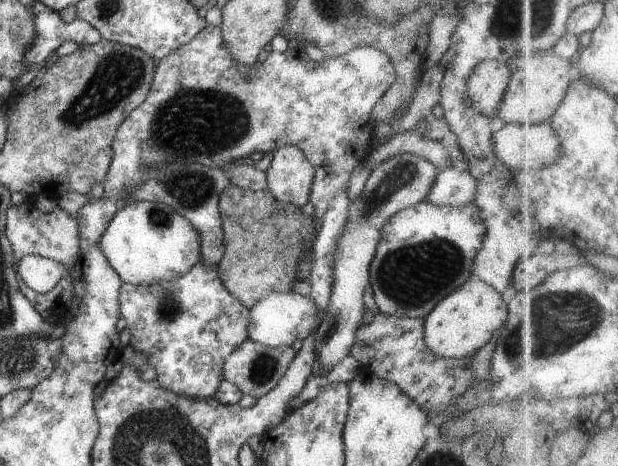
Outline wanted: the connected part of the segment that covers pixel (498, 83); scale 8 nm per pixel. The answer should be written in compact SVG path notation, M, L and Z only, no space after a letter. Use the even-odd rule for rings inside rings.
M496 59L479 62L467 79L469 101L482 113L494 118L509 86L511 68Z

